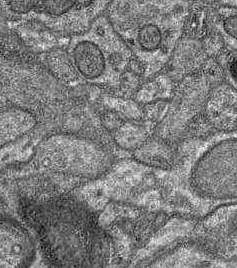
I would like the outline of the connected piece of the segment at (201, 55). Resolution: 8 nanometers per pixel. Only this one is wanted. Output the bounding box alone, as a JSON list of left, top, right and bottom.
[163,34,207,83]

